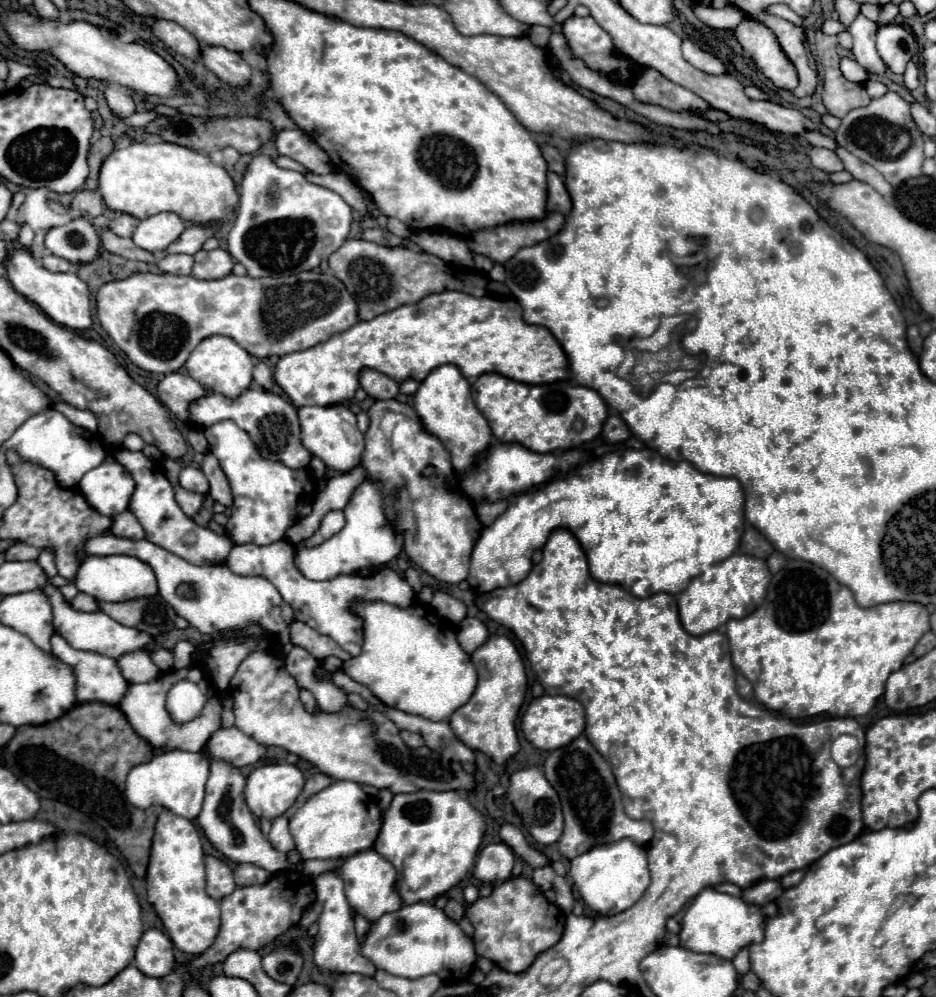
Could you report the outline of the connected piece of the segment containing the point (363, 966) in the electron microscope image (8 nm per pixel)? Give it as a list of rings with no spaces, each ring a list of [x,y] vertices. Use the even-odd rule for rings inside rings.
[[[324,872],[316,880],[316,904],[320,904],[320,918],[318,918],[318,934],[314,936],[314,966],[320,972],[328,974],[362,974],[374,976],[376,966],[360,956],[360,942],[354,932],[352,924],[352,908],[344,896],[344,884],[334,872]]]

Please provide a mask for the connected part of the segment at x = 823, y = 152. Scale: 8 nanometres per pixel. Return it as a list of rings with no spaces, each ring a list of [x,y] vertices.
[[[818,146],[812,148],[810,158],[812,158],[812,164],[816,168],[824,170],[824,172],[840,172],[840,170],[844,170],[840,158],[832,150],[828,150],[828,148],[818,148]]]

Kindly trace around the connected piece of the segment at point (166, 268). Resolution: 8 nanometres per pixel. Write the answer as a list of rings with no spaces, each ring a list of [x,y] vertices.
[[[164,254],[158,260],[160,272],[172,272],[172,274],[190,274],[194,264],[194,258],[190,254]]]

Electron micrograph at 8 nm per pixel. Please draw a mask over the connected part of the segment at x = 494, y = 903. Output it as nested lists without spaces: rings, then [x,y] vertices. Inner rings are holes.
[[[510,878],[496,886],[490,896],[478,898],[466,908],[466,918],[476,930],[474,946],[478,956],[492,960],[508,972],[524,972],[540,952],[560,940],[566,922],[566,914],[550,904],[540,888],[536,888],[528,878]]]

